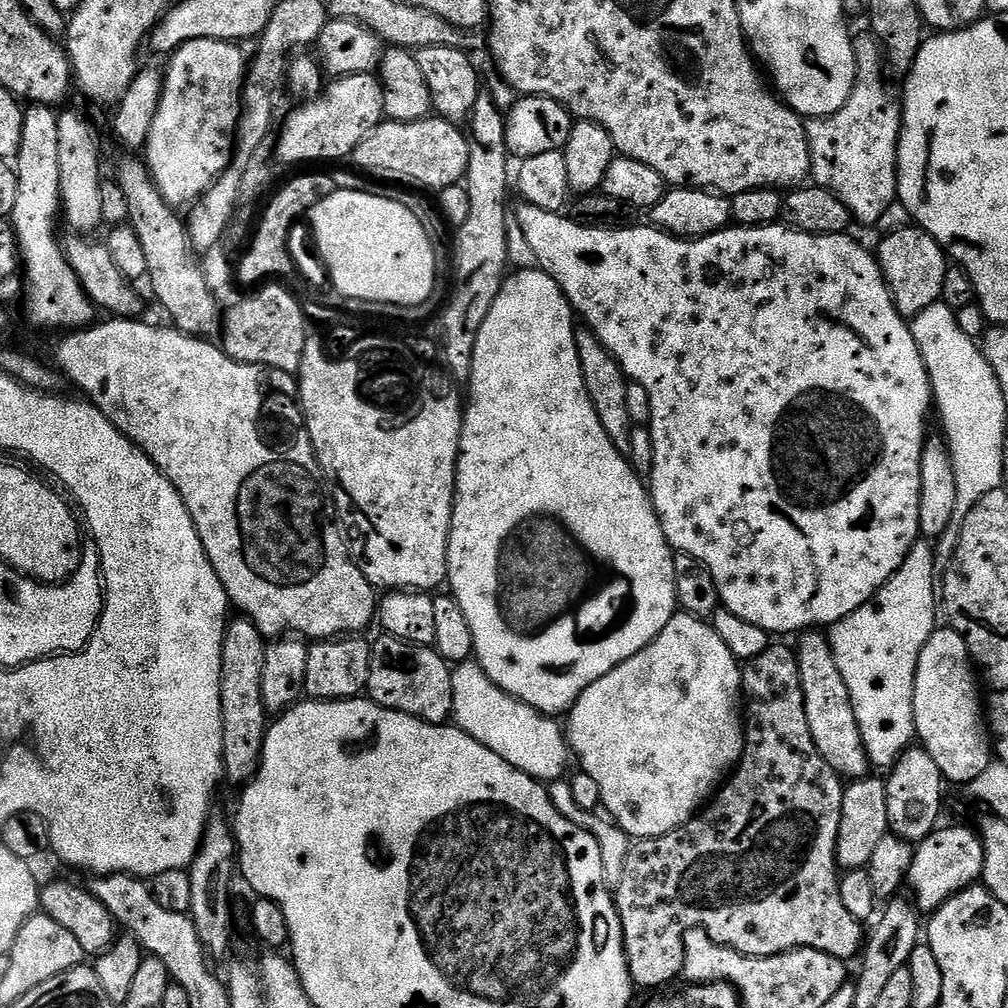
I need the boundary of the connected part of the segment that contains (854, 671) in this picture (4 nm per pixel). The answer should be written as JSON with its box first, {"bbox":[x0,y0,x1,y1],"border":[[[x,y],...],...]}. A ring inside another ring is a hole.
{"bbox":[827,542,938,769],"border":[[[918,542],[906,554],[902,566],[881,586],[858,610],[846,614],[837,624],[827,629],[828,644],[832,647],[834,662],[838,666],[838,674],[842,674],[842,682],[846,682],[846,690],[850,694],[850,702],[854,714],[858,718],[858,730],[862,734],[864,749],[868,755],[868,763],[873,769],[891,769],[896,758],[906,749],[913,747],[916,719],[914,718],[914,686],[918,658],[930,642],[933,632],[938,627],[938,568],[936,572],[936,552],[931,543]]]}

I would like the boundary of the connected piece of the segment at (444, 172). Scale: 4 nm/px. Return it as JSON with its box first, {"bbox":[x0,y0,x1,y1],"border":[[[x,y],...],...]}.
{"bbox":[354,114,470,194],"border":[[[429,114],[422,120],[398,122],[385,119],[371,132],[364,143],[356,147],[354,160],[372,172],[389,172],[396,180],[413,180],[429,193],[438,194],[444,188],[460,184],[466,174],[466,162],[470,162],[468,137],[461,125]]]}

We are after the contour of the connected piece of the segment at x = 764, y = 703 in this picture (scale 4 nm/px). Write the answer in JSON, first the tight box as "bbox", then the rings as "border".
{"bbox":[614,643,866,988],"border":[[[769,643],[758,658],[747,661],[742,668],[742,716],[746,721],[744,728],[744,754],[739,764],[727,777],[726,783],[715,793],[714,799],[699,814],[687,820],[681,828],[670,830],[661,836],[649,840],[637,840],[631,845],[626,858],[619,865],[620,881],[614,884],[616,912],[620,916],[624,957],[628,960],[628,973],[633,985],[640,988],[660,988],[679,977],[684,962],[684,936],[692,928],[701,928],[715,943],[724,948],[733,948],[744,956],[777,956],[783,952],[792,952],[796,948],[809,948],[822,954],[830,954],[845,962],[852,962],[861,955],[866,943],[866,928],[861,921],[855,920],[842,906],[840,882],[836,862],[836,842],[838,826],[842,822],[842,802],[844,801],[845,785],[841,777],[818,754],[810,734],[810,722],[806,722],[804,695],[800,671],[795,651],[784,644]]]}

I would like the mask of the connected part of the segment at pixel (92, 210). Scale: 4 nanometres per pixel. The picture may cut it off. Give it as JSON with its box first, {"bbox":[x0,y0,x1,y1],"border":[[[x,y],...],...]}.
{"bbox":[58,112,104,234],"border":[[[60,112],[58,116],[58,186],[63,219],[73,233],[89,234],[104,224],[102,218],[100,179],[100,144],[96,132],[76,112]]]}

